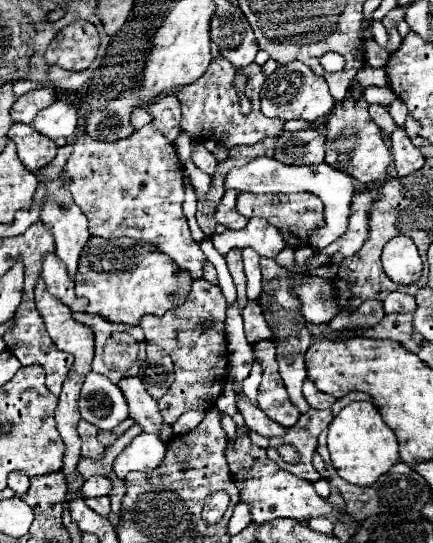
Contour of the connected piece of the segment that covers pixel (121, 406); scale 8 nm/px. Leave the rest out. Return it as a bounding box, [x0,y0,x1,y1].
[78,371,128,431]

